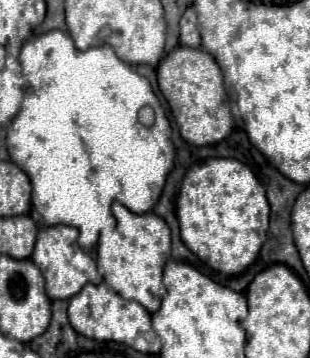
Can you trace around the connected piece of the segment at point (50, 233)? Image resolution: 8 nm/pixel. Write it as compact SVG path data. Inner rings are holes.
M56 225L56 227L42 227L38 233L38 241L32 253L34 265L42 269L42 275L46 279L46 295L50 299L70 299L74 297L86 283L100 285L102 275L98 273L98 253L95 258L90 257L78 243L78 229L68 225Z

